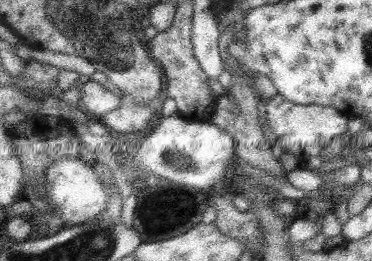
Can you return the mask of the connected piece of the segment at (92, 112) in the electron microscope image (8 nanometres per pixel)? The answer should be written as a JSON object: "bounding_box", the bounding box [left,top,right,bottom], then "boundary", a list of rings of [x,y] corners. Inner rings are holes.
{"bounding_box":[79,79,120,120],"boundary":[[[90,79],[82,80],[83,84],[79,86],[80,108],[93,119],[100,120],[103,115],[112,112],[119,105],[120,99],[101,84],[92,82]]]}

